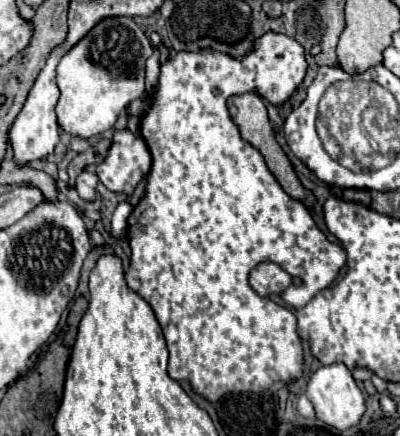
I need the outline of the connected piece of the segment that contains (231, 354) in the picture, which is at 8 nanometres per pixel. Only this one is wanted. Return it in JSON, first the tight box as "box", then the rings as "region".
{"box":[125,31,345,403],"region":[[[267,31],[263,37],[253,41],[251,51],[243,57],[243,59],[235,59],[229,53],[223,51],[215,51],[215,49],[201,49],[201,51],[179,51],[173,59],[161,63],[161,73],[159,73],[159,83],[155,85],[153,95],[147,95],[147,103],[149,109],[147,113],[143,113],[139,129],[141,129],[141,137],[145,139],[153,165],[151,171],[147,175],[147,187],[145,187],[145,195],[139,199],[139,203],[133,207],[133,213],[127,219],[127,237],[129,237],[129,247],[131,247],[131,265],[125,273],[127,285],[139,293],[155,311],[157,321],[161,323],[161,329],[165,333],[165,341],[169,347],[169,377],[175,381],[187,381],[193,389],[193,393],[201,395],[203,399],[215,403],[225,394],[237,393],[259,393],[259,391],[267,391],[271,385],[279,383],[279,381],[297,381],[303,377],[303,341],[295,331],[295,315],[273,303],[271,299],[259,297],[247,283],[249,271],[261,263],[261,261],[273,261],[279,263],[289,275],[299,275],[299,279],[303,279],[303,283],[333,283],[341,271],[341,267],[345,265],[345,251],[331,243],[315,225],[311,213],[303,207],[303,203],[291,199],[281,185],[277,183],[275,175],[269,171],[263,155],[259,151],[255,151],[253,145],[249,145],[241,133],[239,127],[235,125],[235,121],[229,115],[227,109],[227,99],[233,95],[243,95],[243,93],[255,93],[263,99],[267,99],[271,105],[275,107],[283,107],[283,103],[287,103],[291,99],[291,95],[297,91],[297,87],[303,83],[305,75],[307,75],[307,59],[305,59],[305,49],[301,43],[297,43],[293,37],[287,37],[285,33],[275,33],[275,31]]]}

